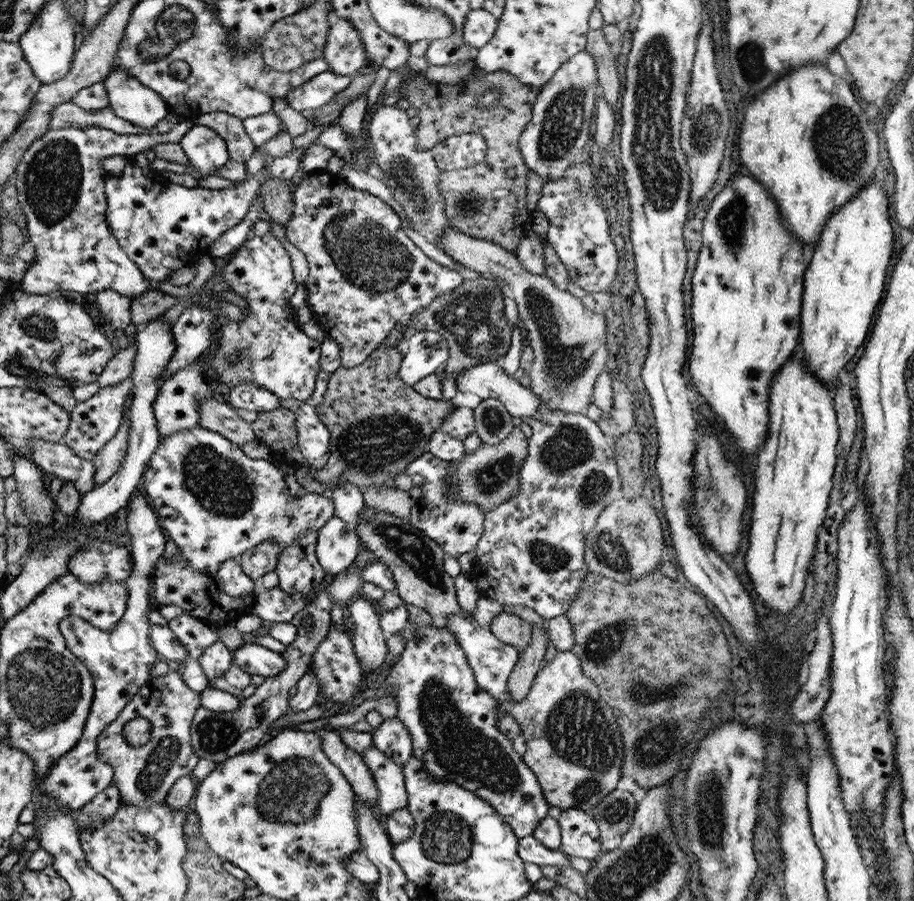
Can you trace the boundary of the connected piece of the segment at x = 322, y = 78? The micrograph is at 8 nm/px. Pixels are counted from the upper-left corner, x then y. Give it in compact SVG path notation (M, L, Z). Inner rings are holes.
M330 70L313 76L306 83L293 88L285 95L288 106L297 112L314 110L328 104L352 82L349 76L338 76Z

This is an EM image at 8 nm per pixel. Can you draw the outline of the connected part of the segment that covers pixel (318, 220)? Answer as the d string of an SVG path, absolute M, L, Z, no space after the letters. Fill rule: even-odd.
M325 171L309 173L300 183L296 190L293 192L293 216L289 220L288 227L285 228L286 238L298 250L301 250L306 256L309 265L308 278L303 282L308 290L307 304L311 310L312 319L316 319L320 328L327 332L340 347L341 366L344 368L360 367L366 359L377 351L384 342L384 338L388 336L388 332L396 326L396 322L402 320L404 314L412 314L418 310L428 307L434 299L440 295L445 295L446 292L452 292L456 288L461 287L464 283L464 278L458 273L456 269L444 267L442 264L429 258L416 244L406 235L402 229L402 220L398 214L388 206L387 203L382 201L379 197L368 193L368 191L354 189L345 183L342 175L330 174Z

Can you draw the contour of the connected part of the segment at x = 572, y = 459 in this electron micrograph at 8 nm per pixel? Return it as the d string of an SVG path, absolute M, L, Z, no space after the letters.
M500 362L470 367L454 379L460 392L473 392L484 400L499 400L514 413L515 418L521 418L532 427L532 436L528 439L529 456L521 469L520 489L514 493L512 499L499 504L485 515L482 537L473 550L478 561L470 574L478 587L479 596L497 601L502 608L527 606L544 620L566 614L572 601L576 599L576 590L589 573L584 562L584 538L598 524L601 512L616 500L624 498L615 450L598 423L585 413L545 409L542 399L529 387L524 387L508 375Z

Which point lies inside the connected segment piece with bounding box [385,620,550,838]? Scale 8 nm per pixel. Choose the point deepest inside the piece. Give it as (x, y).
(452, 721)

